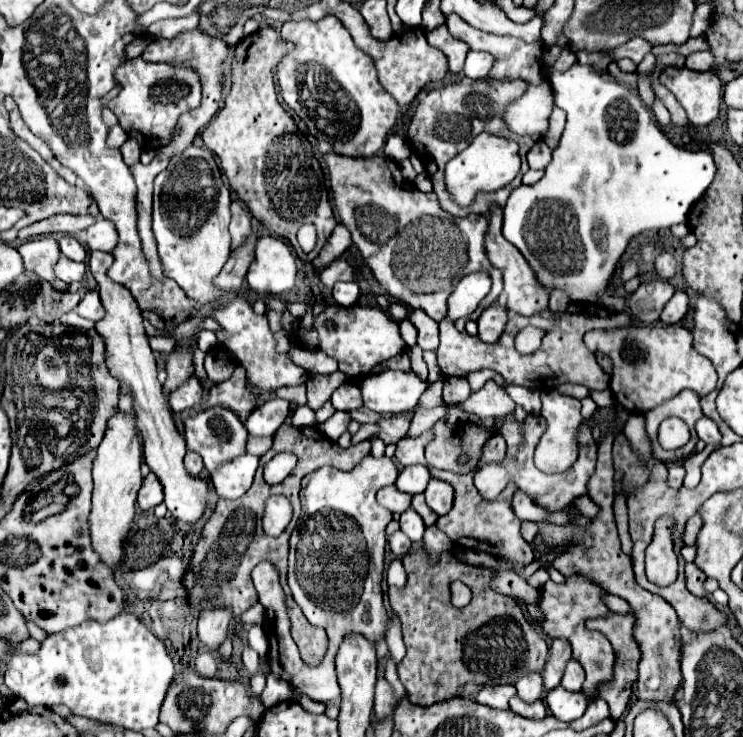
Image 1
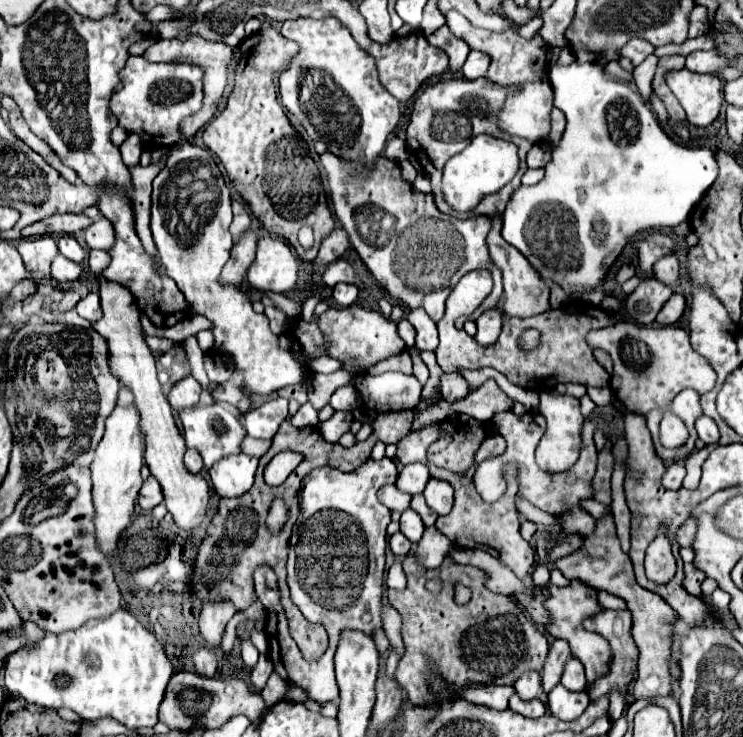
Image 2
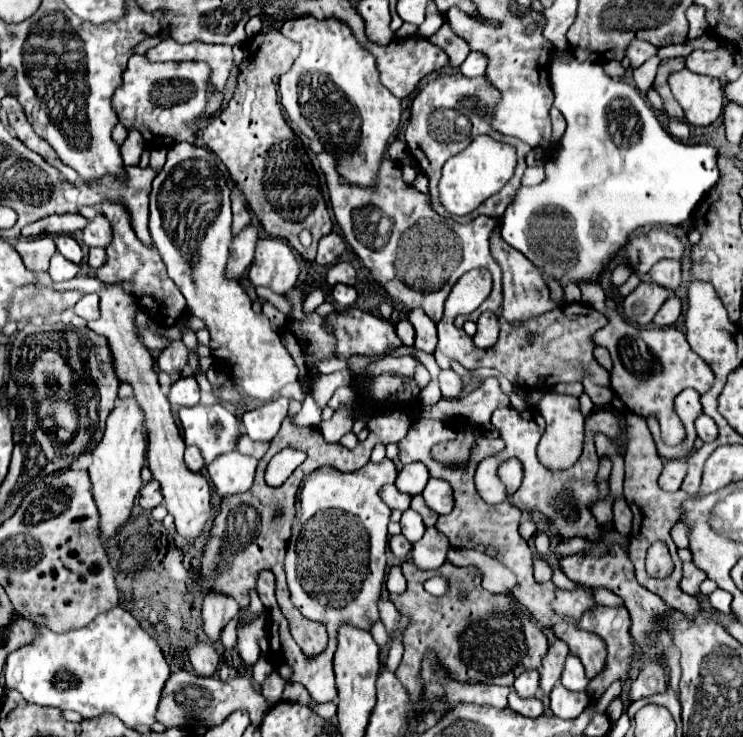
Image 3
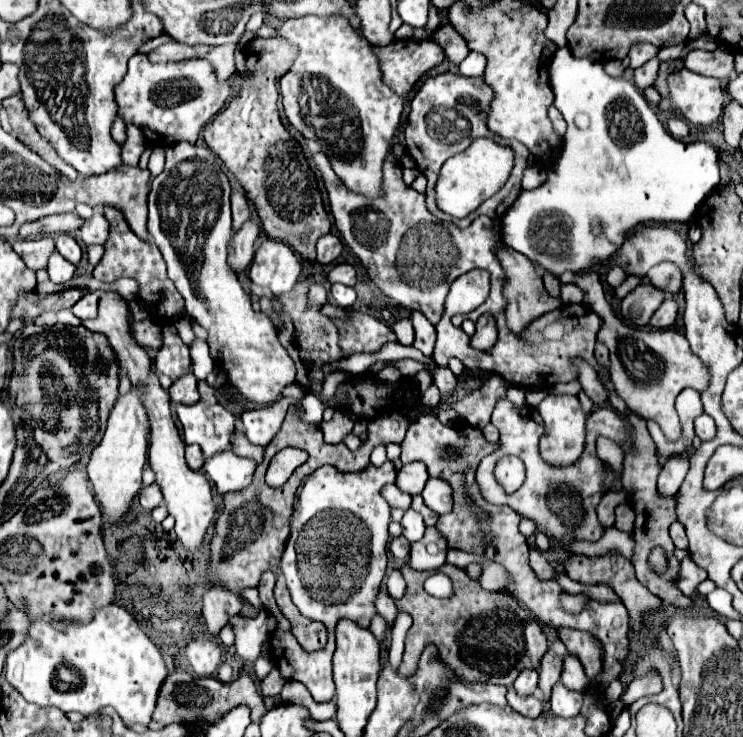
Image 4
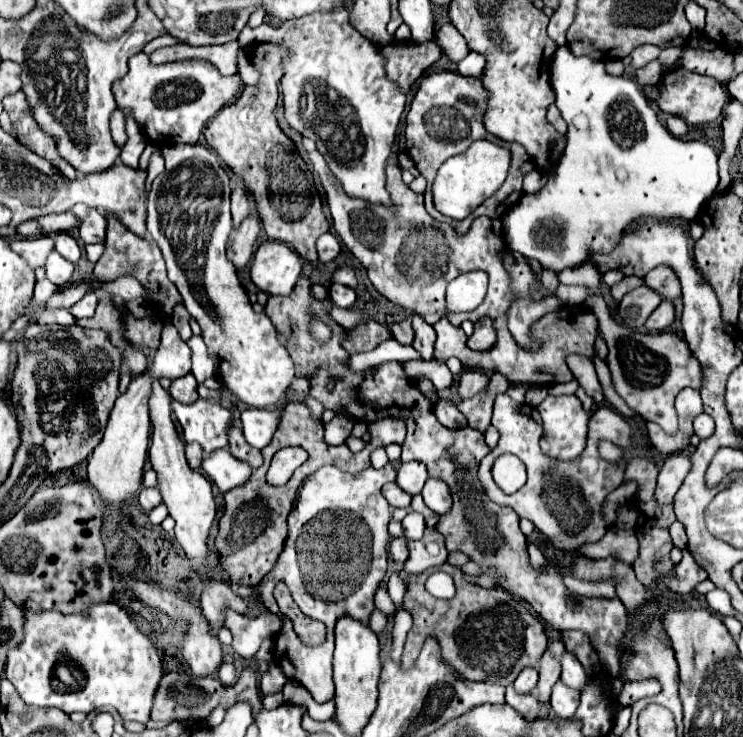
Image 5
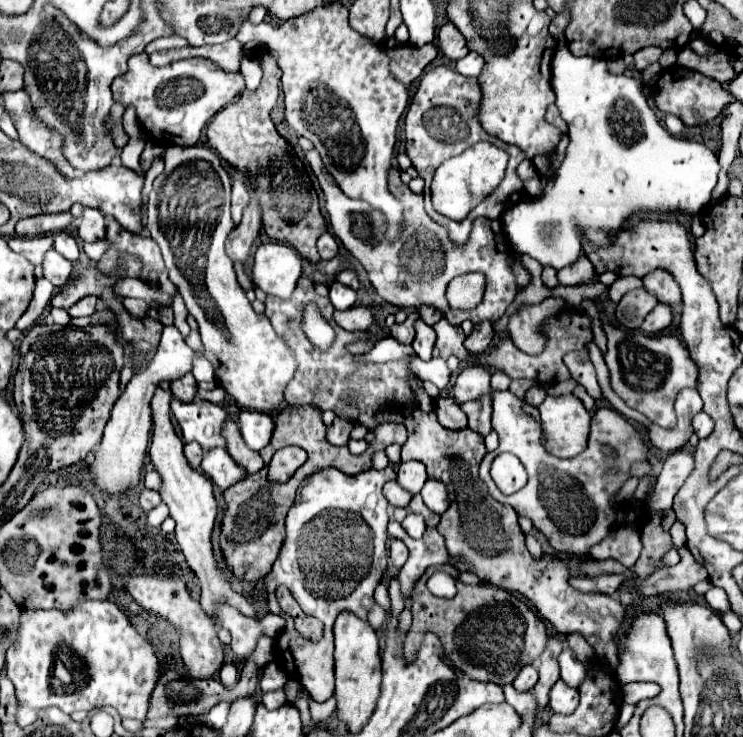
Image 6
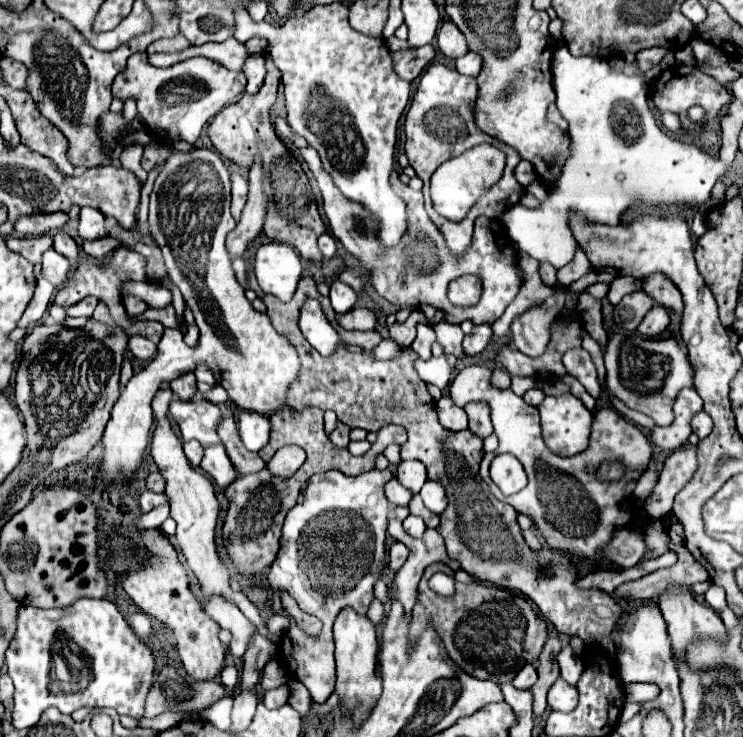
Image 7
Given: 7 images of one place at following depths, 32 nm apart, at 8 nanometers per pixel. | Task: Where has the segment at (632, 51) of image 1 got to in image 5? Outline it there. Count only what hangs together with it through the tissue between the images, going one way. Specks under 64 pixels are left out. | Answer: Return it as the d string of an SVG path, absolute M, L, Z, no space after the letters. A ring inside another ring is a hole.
M640 46L640 48L636 48L630 56L632 56L632 66L638 70L638 68L644 68L648 62L652 62L652 60L656 60L658 58L658 54L660 54L660 48L656 48L656 46Z

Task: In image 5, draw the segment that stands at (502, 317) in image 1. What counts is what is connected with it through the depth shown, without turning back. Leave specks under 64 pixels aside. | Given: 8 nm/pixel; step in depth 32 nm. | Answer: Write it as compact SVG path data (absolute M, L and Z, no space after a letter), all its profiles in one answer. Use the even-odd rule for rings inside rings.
M484 318L478 324L474 324L474 334L468 338L466 344L470 350L482 352L482 350L490 350L494 342L496 342L496 330L492 326L492 320Z

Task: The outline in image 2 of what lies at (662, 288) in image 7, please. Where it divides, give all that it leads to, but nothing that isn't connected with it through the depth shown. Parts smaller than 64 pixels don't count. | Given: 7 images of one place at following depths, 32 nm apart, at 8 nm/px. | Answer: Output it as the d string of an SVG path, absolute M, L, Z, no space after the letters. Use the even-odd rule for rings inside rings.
M660 258L654 268L652 268L652 276L654 280L660 280L662 284L668 284L670 288L676 288L678 286L678 280L680 280L680 264L676 258Z

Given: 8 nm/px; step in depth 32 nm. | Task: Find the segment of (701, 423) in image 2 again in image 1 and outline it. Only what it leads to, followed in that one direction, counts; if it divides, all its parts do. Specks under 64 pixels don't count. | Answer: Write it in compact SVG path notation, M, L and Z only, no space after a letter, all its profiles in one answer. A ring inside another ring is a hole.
M702 416L698 422L696 422L696 432L698 432L698 438L700 440L704 440L706 444L714 444L714 446L718 446L720 444L720 430L718 430L718 426L710 420L710 418L706 418L706 416Z

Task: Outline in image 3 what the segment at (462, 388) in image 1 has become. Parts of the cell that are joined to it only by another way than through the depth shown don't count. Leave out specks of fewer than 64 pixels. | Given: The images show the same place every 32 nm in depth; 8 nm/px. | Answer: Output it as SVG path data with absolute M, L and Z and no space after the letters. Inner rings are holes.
M440 370L438 374L438 382L440 382L440 390L444 398L456 398L460 394L462 388L462 380L458 374L454 374L452 370Z

